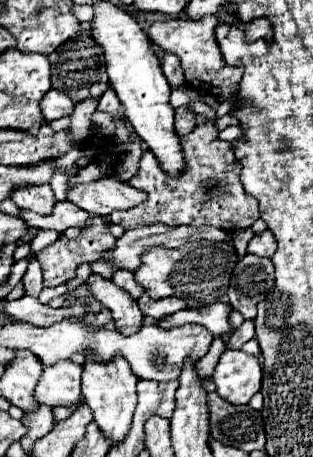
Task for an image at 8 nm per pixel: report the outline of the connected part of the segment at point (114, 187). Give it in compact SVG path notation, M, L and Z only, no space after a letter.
M110 177L80 183L68 191L68 201L92 215L110 215L116 209L132 209L146 199L146 193Z

